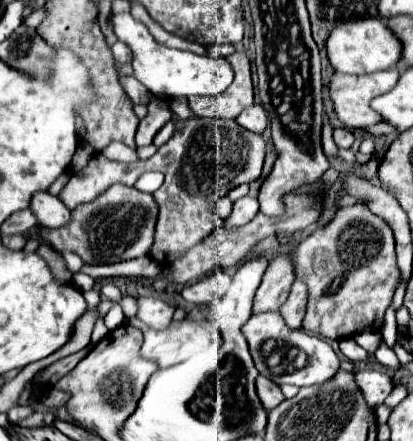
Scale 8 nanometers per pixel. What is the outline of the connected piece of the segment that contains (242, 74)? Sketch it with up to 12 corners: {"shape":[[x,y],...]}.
{"shape":[[227,56],[231,86],[213,98],[189,98],[195,116],[229,120],[253,104],[251,62]]}

